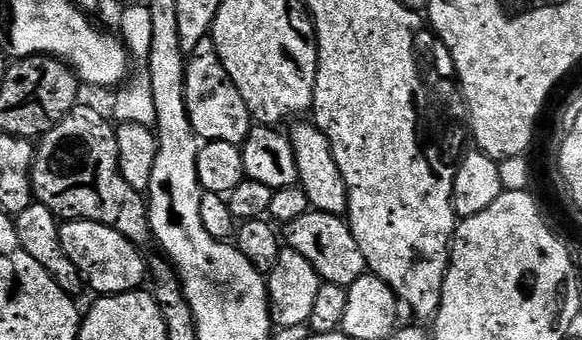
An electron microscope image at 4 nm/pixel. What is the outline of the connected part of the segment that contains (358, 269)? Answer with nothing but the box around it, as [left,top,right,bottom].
[285,211,368,286]

